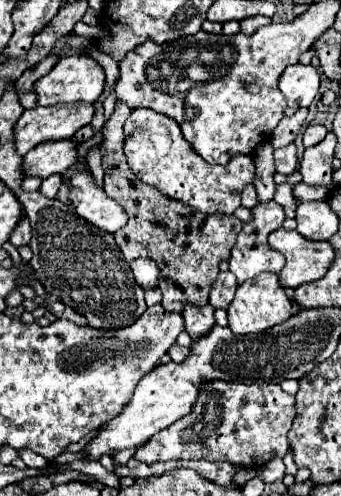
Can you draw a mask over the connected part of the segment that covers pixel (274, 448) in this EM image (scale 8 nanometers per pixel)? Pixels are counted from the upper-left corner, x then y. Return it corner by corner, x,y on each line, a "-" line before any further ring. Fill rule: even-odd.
220,379
204,381
200,385
198,397
192,405
192,411
176,421
176,425
170,425
168,429
156,433
152,441
142,445
134,459
142,463
156,463
156,461
172,461
172,459
206,459
206,461
228,461
238,467
246,469
260,469
266,465
272,457
284,457
288,451
288,431
294,421
294,397
284,393
280,385
268,383
268,385
244,385
244,383
228,383

